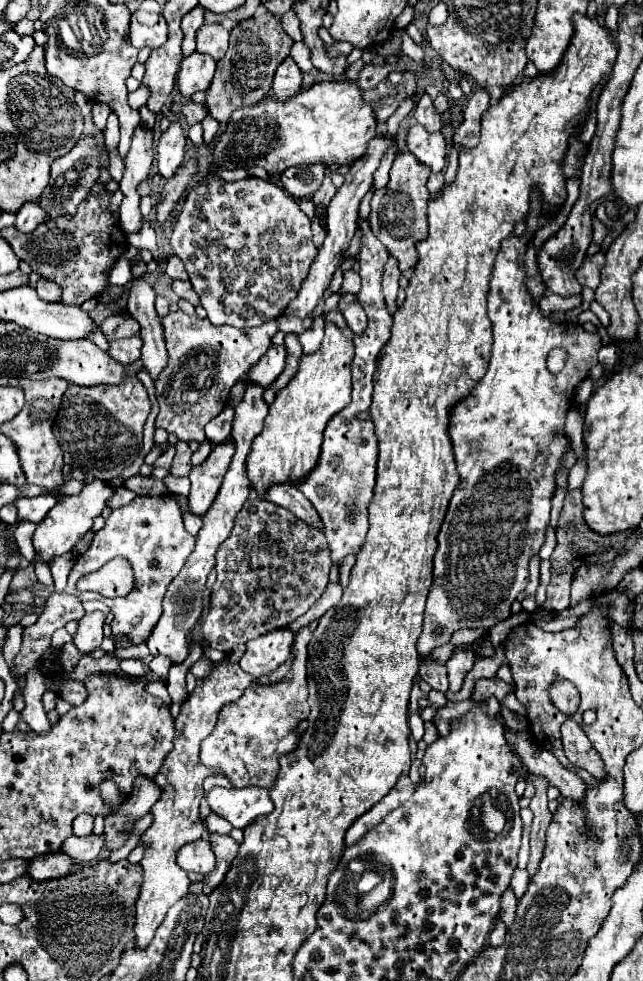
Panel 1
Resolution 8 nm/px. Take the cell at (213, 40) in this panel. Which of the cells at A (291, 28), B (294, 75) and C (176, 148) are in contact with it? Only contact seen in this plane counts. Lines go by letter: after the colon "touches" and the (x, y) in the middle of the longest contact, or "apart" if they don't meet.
A: apart
B: apart
C: apart

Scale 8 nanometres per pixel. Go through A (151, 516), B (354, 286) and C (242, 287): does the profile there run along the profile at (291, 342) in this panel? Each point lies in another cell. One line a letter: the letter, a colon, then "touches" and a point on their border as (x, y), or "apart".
A: apart
B: apart
C: apart

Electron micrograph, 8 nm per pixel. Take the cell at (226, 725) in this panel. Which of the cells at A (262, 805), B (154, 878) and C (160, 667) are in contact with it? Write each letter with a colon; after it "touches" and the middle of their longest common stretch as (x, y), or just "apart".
A: touches (252, 786)
B: touches (215, 727)
C: apart

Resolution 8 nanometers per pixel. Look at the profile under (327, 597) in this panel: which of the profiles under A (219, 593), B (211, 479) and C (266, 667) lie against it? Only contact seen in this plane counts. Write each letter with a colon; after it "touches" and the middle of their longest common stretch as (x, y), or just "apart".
A: touches (309, 607)
B: apart
C: touches (289, 630)

